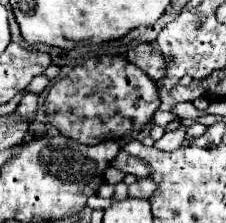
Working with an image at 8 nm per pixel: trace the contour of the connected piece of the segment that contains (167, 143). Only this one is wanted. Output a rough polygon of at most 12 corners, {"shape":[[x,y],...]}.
{"shape":[[186,125],[164,133],[154,145],[162,151],[172,151],[182,145]]}

